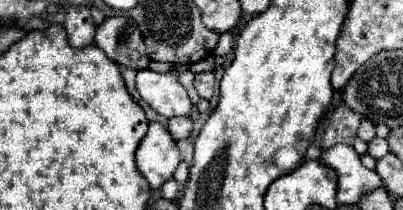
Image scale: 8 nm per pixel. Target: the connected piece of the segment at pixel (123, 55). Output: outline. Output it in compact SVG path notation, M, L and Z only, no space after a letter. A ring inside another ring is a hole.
M107 17L95 35L95 43L99 49L105 51L109 59L123 67L131 69L145 69L151 59L145 53L143 37L129 17Z

